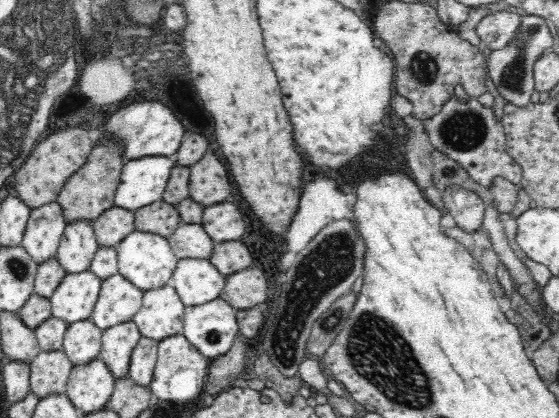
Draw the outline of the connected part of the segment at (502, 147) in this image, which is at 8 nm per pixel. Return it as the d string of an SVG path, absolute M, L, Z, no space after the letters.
M452 95L436 115L423 119L425 132L435 150L455 161L472 181L486 189L492 189L496 177L520 184L524 175L522 166L508 154L504 124L496 115L493 107L482 105L474 96L464 101Z

